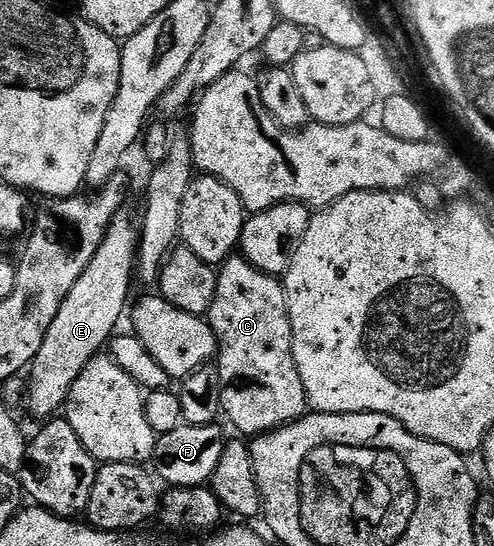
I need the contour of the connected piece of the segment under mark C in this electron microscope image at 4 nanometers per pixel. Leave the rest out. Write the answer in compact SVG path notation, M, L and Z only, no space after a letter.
M233 254L227 260L223 261L217 272L217 290L213 298L213 306L209 313L209 323L215 331L215 342L217 345L217 367L219 370L219 381L221 382L221 406L222 415L227 416L227 420L236 428L238 435L243 438L254 438L261 436L265 432L272 432L275 428L284 428L286 424L292 424L294 420L300 420L301 417L308 415L309 405L305 386L301 382L301 374L297 374L297 362L293 358L293 342L291 341L291 319L287 309L287 292L283 289L282 279L265 274L257 270L248 260L244 260L242 255Z

